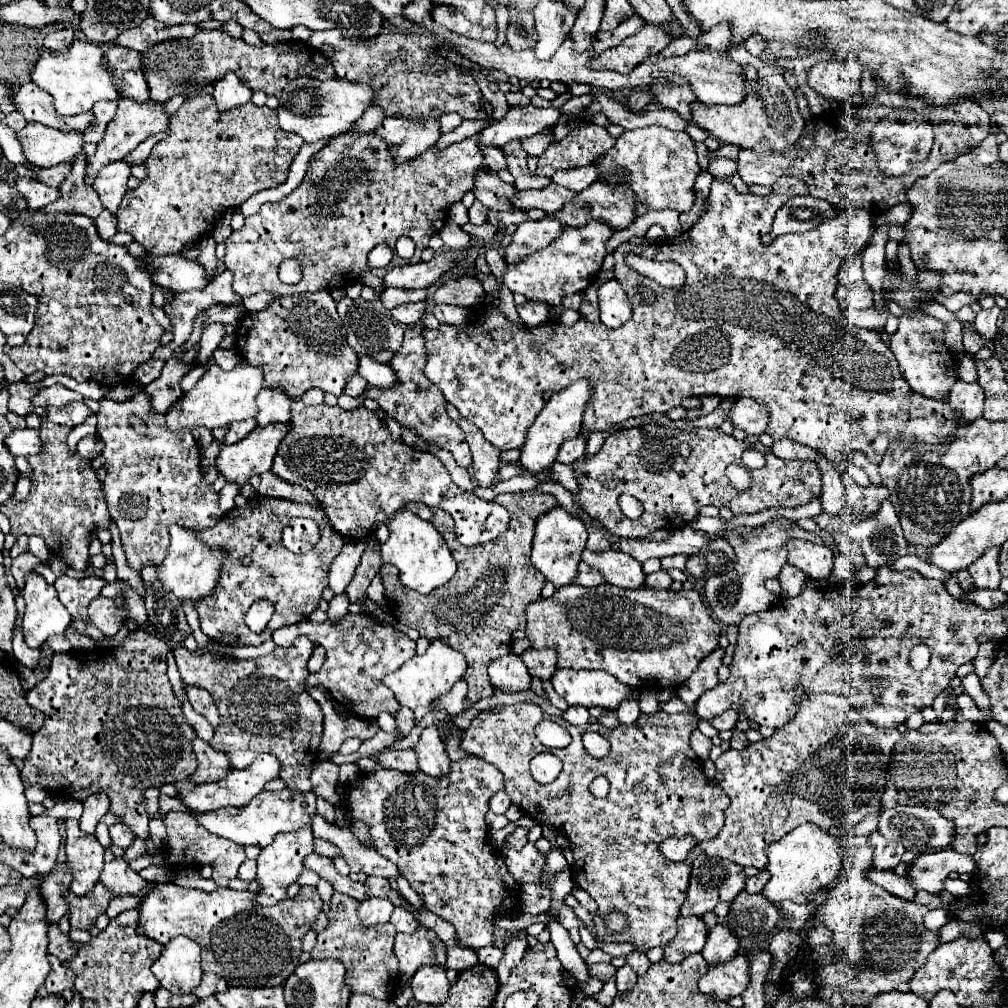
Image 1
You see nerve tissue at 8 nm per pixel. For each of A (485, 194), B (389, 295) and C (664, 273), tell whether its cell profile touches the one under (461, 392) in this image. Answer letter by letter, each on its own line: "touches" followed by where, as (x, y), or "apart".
A: apart
B: apart
C: touches (671, 287)

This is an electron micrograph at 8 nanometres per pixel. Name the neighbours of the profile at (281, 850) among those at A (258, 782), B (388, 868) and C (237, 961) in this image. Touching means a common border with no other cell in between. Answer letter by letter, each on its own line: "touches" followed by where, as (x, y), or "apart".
A: apart
B: touches (312, 831)
C: touches (267, 906)

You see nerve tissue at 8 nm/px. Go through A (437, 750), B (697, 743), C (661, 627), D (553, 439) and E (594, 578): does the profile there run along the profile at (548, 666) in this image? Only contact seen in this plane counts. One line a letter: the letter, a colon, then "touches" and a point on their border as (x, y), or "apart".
A: apart
B: apart
C: touches (551, 649)
D: apart
E: apart

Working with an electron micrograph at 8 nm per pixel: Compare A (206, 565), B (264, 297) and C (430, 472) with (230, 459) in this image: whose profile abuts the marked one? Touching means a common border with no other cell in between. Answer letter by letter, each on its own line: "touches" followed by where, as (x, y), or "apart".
A: apart
B: apart
C: touches (278, 445)

